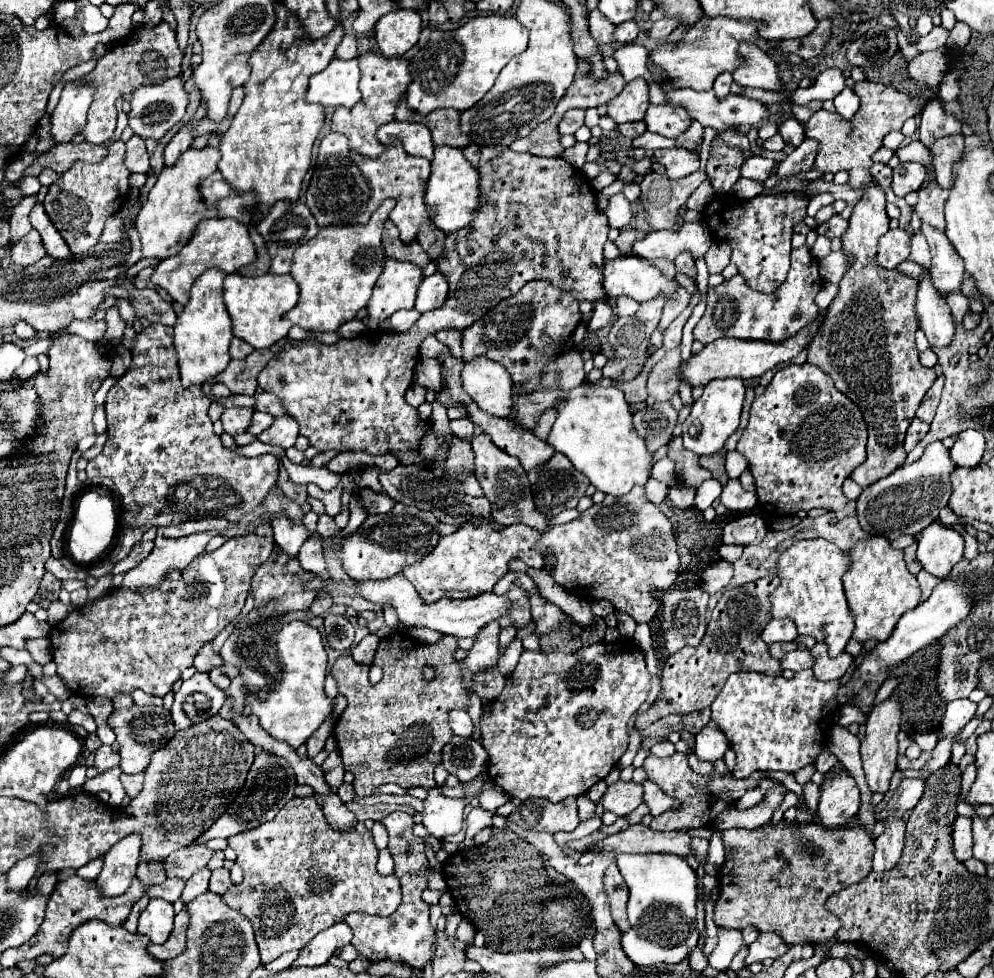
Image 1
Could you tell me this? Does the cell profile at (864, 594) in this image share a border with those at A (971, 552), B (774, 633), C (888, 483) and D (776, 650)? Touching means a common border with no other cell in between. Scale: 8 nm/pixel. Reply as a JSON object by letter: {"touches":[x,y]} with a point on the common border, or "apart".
{"A":"apart","B":"apart","C":{"touches":[880,535]},"D":"apart"}

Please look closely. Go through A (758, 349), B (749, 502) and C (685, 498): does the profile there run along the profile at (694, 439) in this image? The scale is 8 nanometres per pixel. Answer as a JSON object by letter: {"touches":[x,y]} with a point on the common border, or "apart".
{"A":{"touches":[724,378]},"B":"apart","C":"apart"}

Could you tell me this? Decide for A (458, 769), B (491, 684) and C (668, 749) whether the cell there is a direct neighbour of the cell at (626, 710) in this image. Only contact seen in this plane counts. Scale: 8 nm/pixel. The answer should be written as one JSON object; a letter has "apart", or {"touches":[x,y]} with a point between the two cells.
{"A":{"touches":[486,753]},"B":{"touches":[502,689]},"C":"apart"}

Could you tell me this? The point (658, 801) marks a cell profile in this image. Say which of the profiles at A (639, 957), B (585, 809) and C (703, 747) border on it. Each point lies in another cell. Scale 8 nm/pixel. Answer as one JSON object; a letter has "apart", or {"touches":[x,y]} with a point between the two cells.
{"A":"apart","B":"apart","C":"apart"}

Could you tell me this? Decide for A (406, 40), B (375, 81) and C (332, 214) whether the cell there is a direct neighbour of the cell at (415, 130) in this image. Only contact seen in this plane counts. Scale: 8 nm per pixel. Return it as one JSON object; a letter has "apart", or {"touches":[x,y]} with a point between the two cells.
{"A":"apart","B":{"touches":[377,135]},"C":{"touches":[413,155]}}

